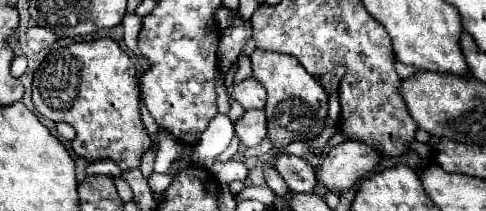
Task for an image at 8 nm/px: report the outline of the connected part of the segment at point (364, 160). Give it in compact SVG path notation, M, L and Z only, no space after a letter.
M343 142L331 148L327 158L323 160L321 168L317 170L317 180L325 184L327 190L335 190L343 194L349 190L359 176L367 176L381 164L379 148L369 146L365 142Z

